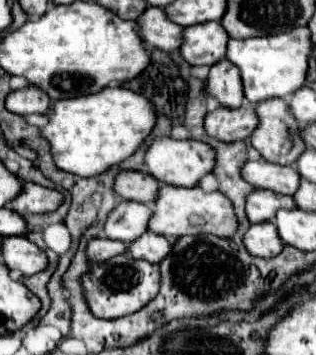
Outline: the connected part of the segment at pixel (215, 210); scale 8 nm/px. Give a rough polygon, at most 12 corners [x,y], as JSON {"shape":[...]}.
{"shape":[[162,185],[150,231],[164,237],[238,229],[230,199]]}

